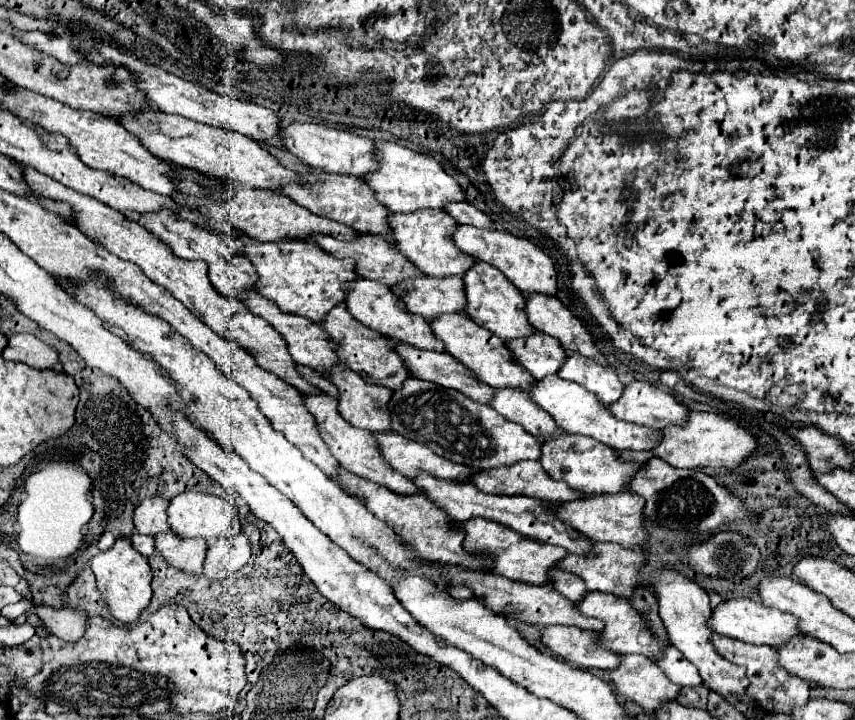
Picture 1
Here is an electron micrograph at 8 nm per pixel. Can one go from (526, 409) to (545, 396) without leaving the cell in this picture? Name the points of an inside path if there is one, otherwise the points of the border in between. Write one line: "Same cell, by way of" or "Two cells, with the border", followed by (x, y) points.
Two cells, with the border (528, 392), (530, 398), (538, 406), (546, 410), (554, 418), (555, 424), (558, 424), (567, 433)

